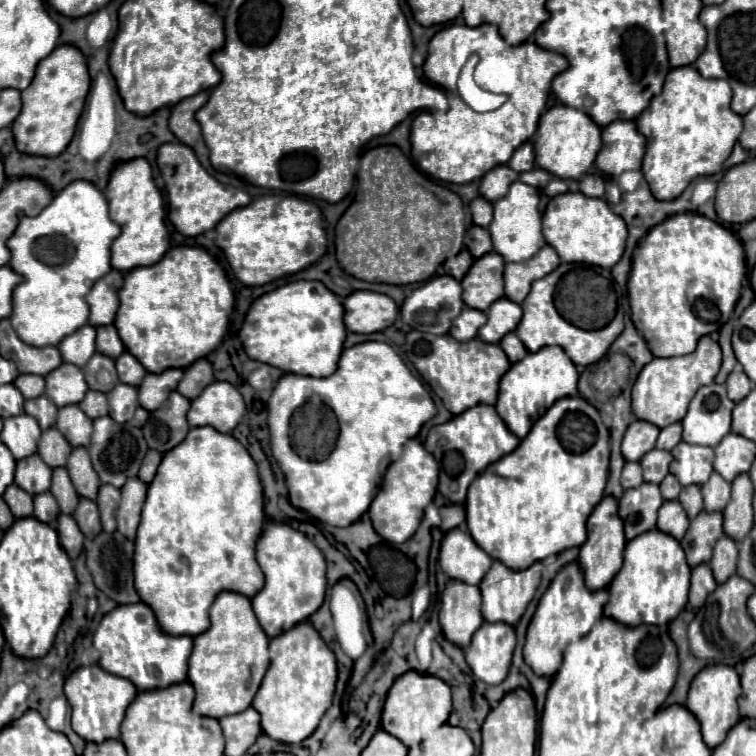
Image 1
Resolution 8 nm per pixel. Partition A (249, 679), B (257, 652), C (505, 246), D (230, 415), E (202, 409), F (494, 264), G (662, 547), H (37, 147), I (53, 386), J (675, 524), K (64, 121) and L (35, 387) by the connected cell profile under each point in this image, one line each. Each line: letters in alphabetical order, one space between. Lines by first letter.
A B
C
D E
F
G
H K
I
J
L

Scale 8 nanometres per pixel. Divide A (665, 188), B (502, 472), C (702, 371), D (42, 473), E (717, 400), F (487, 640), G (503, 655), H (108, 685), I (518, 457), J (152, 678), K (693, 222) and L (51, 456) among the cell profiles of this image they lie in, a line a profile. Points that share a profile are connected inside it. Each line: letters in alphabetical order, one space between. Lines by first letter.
A
B I
C
D
E
F G
H
J
K
L

